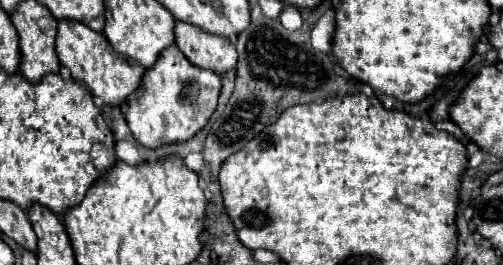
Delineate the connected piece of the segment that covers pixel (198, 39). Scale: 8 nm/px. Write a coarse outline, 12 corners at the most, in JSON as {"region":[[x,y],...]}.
{"region":[[176,20],[176,46],[192,64],[224,74],[238,60],[228,38]]}

